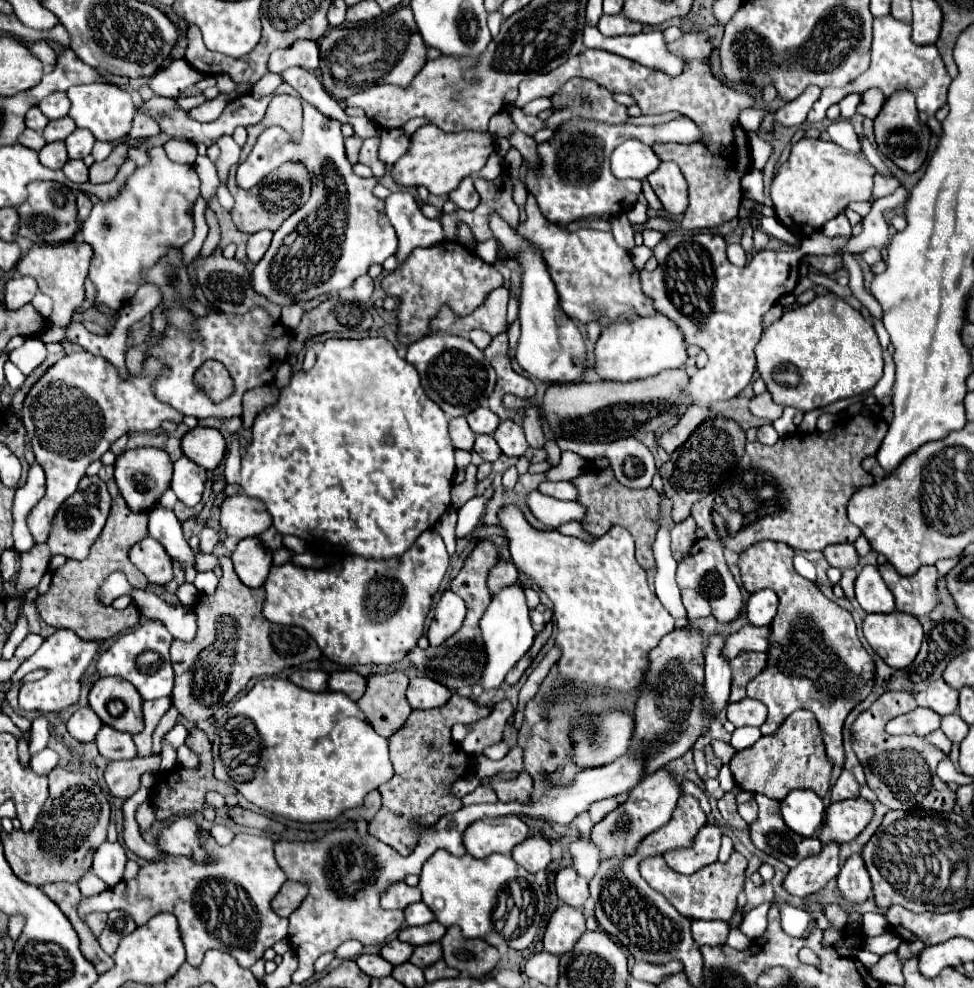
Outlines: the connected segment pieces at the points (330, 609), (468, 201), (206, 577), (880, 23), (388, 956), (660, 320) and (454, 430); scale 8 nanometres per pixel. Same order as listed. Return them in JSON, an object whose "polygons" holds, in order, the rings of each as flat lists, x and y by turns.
{"polygons":[[[428,529,404,555,392,559,366,559,347,553,332,567,321,569,298,567,294,563,274,565,264,583,264,617,272,623,304,627,316,639,320,651,338,665,390,665,404,659,406,651,416,647,448,561,450,555,442,537]],[[466,177,462,179,462,183,448,195,450,201,454,201,460,209,476,209,478,207,478,201,480,201,480,195,478,191,474,189,474,183,472,183,472,177]],[[206,571,206,573,198,573,196,575,196,581,194,581,194,585,196,585,196,589,200,591,200,593,210,593,212,589,216,589,216,585,218,585,218,577,212,573,212,571]],[[892,15,874,17,874,41,872,41,872,63,866,73,862,73,856,81,852,81,852,89,848,93,864,93,872,87,880,89,886,97,894,91,908,89,916,97,918,111,924,111,928,119,936,115,936,111,946,103,946,91,950,85,950,75,944,67,944,61,934,45,916,45,910,39,910,25,894,19]],[[392,939,390,943,386,943,386,945,382,947,382,953,380,953,380,955,382,955,386,961,390,961,392,965,400,965,400,963,406,963,406,961,410,959,412,951,414,951,412,945,402,943,402,941,398,941,398,939]],[[658,311,648,317,638,315,620,317,602,331,600,339,596,341,594,353,596,353,596,373,606,381,620,381,620,383,658,375,660,371,666,369,680,369,688,359,686,341,680,327]],[[456,417,456,419,450,421,450,437,452,437,452,443,454,443,456,449,472,451,476,435,474,435,472,429,468,427,466,417]]]}

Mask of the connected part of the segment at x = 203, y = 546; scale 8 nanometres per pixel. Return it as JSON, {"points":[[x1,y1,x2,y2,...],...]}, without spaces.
{"points":[[204,527,202,533,200,533,200,551,202,551,202,553,212,553,212,549,214,549,214,545,216,545,218,541,220,541,220,535,218,535,214,529]]}

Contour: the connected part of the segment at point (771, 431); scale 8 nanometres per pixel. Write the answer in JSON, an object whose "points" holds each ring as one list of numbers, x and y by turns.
{"points":[[764,423,764,425,760,425,760,427,756,429,756,439,758,439,760,443,764,443,764,445,772,445,772,443,776,443,776,441,780,439,780,435,778,435,776,429,772,427,772,423]]}

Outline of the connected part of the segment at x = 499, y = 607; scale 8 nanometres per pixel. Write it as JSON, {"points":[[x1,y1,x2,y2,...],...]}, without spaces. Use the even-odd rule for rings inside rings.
{"points":[[518,581,514,585,508,585,492,597,492,603,488,605,486,613,480,619,480,629,484,635,484,645,486,645,486,655,488,655,488,663,484,667,484,675,482,675,480,685,484,687,484,691,488,691,488,689,496,689,502,685,506,673,532,647,532,641,536,637,536,633,530,625,530,617,528,617,524,583]]}

